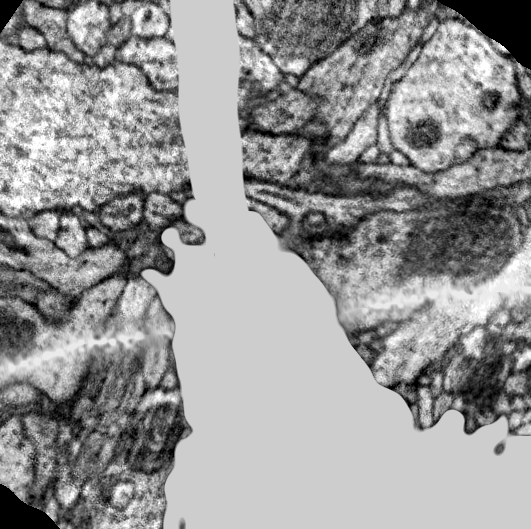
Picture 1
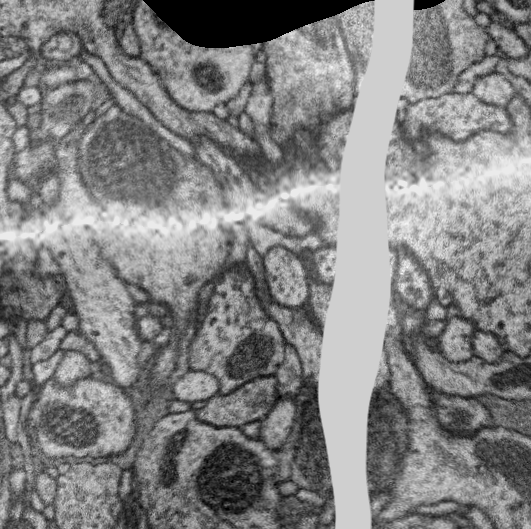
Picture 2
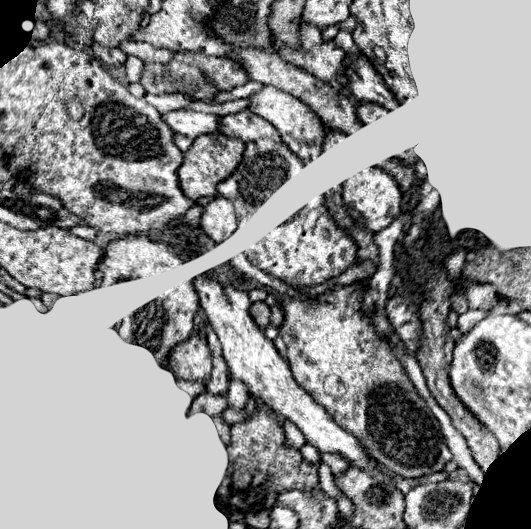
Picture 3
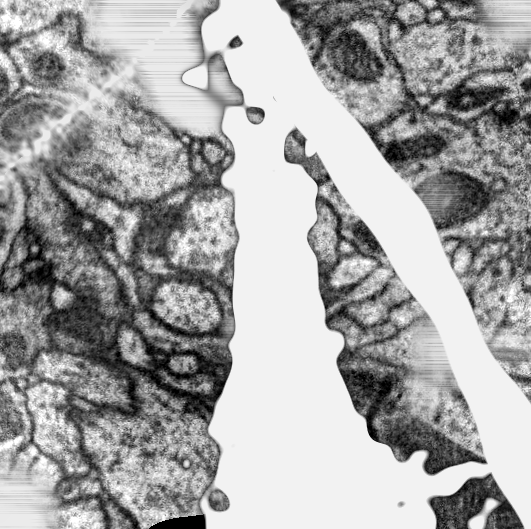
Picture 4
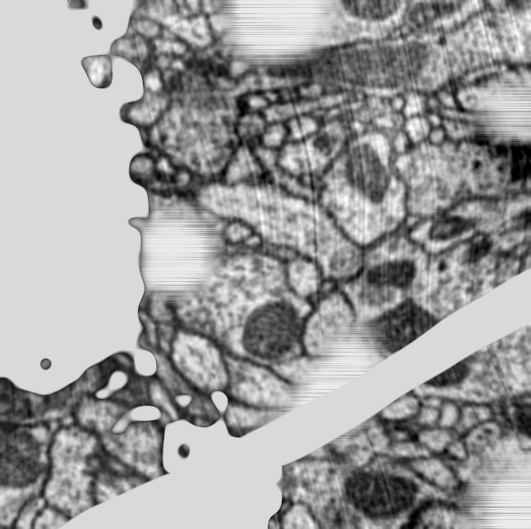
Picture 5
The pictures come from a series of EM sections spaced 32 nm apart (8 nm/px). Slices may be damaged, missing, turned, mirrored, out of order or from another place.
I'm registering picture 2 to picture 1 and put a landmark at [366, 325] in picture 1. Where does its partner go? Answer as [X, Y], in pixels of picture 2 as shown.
[157, 300]

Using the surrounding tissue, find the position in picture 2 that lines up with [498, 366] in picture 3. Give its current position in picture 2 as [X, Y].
[203, 63]

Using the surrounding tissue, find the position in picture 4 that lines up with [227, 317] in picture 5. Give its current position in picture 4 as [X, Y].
[222, 255]

